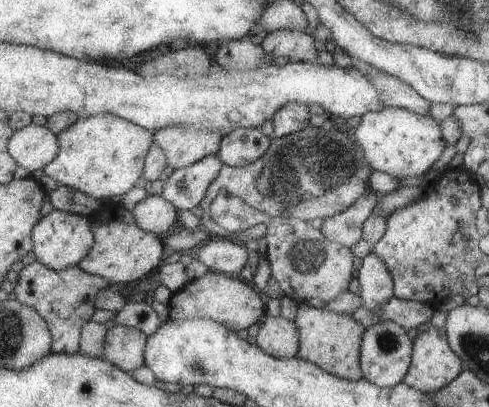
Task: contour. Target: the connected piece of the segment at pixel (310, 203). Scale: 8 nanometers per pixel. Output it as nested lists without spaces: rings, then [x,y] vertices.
[[[339,122],[331,124],[333,126],[311,126],[303,132],[275,138],[271,140],[271,146],[265,151],[263,158],[259,157],[245,166],[223,165],[206,188],[200,204],[203,231],[210,237],[221,236],[221,239],[229,239],[241,245],[251,238],[258,239],[266,235],[263,223],[235,232],[227,232],[215,224],[209,207],[219,190],[241,197],[247,206],[260,210],[269,217],[289,217],[305,222],[313,218],[324,220],[351,206],[371,189],[367,177],[373,170],[364,161],[360,146],[353,142],[353,134],[349,134],[349,130],[339,130]]]

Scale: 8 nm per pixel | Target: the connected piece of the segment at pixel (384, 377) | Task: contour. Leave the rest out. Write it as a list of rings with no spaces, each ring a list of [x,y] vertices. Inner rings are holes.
[[[377,321],[363,331],[360,343],[360,369],[362,377],[378,387],[390,387],[400,383],[409,368],[412,343],[406,330],[391,321]]]

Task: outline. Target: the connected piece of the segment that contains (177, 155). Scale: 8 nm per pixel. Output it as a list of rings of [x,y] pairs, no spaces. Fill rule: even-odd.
[[[182,126],[163,127],[152,133],[154,143],[165,155],[166,166],[173,171],[216,154],[222,136],[218,130],[196,131]]]

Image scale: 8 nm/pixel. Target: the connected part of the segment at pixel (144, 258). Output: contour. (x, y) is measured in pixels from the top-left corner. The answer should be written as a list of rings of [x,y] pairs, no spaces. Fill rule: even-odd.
[[[118,206],[103,208],[89,216],[94,241],[85,257],[76,264],[83,272],[106,280],[109,286],[130,286],[133,280],[149,276],[163,256],[162,239],[137,228],[132,212]]]

